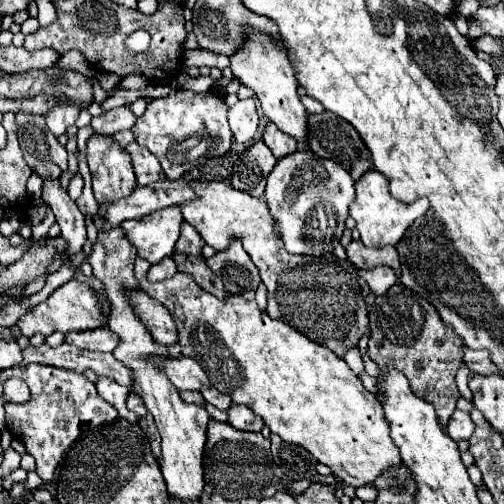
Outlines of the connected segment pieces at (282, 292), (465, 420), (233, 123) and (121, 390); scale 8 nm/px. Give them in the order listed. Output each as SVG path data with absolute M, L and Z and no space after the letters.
M194 179L190 181L190 187L196 193L196 199L180 205L184 221L188 221L216 251L228 247L232 235L242 241L268 289L268 315L272 319L288 323L308 339L332 349L338 357L342 357L348 347L356 345L364 333L370 333L366 301L354 265L340 261L336 255L290 255L272 229L274 219L268 213L268 205L228 183Z
M454 409L448 425L446 425L446 431L448 435L454 439L454 441L460 441L460 439L470 439L470 435L474 433L474 423L470 419L468 413L460 411L460 409Z
M244 99L244 101L238 101L234 107L230 107L228 119L230 119L230 127L236 143L240 145L254 143L260 129L260 117L256 113L254 99Z
M100 377L100 379L96 381L96 389L98 389L98 395L100 395L104 401L108 401L110 405L116 407L116 411L118 411L120 417L124 417L124 419L128 419L128 421L132 421L132 423L138 421L138 417L126 409L126 395L128 395L128 391L130 391L128 387L122 387L122 385L118 385L116 381L112 381L112 379Z

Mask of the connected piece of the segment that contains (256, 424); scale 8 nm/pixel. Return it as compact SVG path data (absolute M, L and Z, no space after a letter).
M232 403L228 409L228 423L240 431L262 431L264 427L264 421L254 415L252 409L236 403Z

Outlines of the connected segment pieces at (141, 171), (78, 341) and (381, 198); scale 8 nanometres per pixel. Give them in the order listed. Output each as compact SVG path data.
M136 141L130 143L124 151L132 159L136 181L138 181L140 187L164 179L164 171L162 171L162 167L160 167L160 163L158 163L158 159L156 159L156 155L152 151L148 151L146 147L140 147Z
M102 327L100 331L84 331L84 333L66 333L66 343L72 343L80 349L88 351L100 351L110 353L118 347L120 337L112 333L108 327Z
M368 171L360 181L356 181L356 199L350 207L350 215L356 221L356 229L360 231L360 239L366 247L386 247L396 245L406 229L424 213L428 211L428 199L416 199L412 205L402 203L398 199L392 199L392 193L388 189L388 179L380 171Z

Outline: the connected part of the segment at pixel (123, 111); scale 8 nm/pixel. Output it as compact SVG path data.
M130 105L112 109L100 117L92 119L92 129L96 135L112 135L116 131L124 131L130 129L132 123L136 123L136 115L132 113Z

